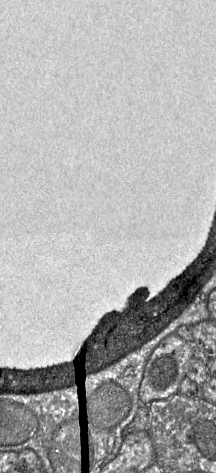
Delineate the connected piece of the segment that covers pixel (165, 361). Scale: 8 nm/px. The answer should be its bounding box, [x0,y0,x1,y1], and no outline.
[139,334,195,405]

